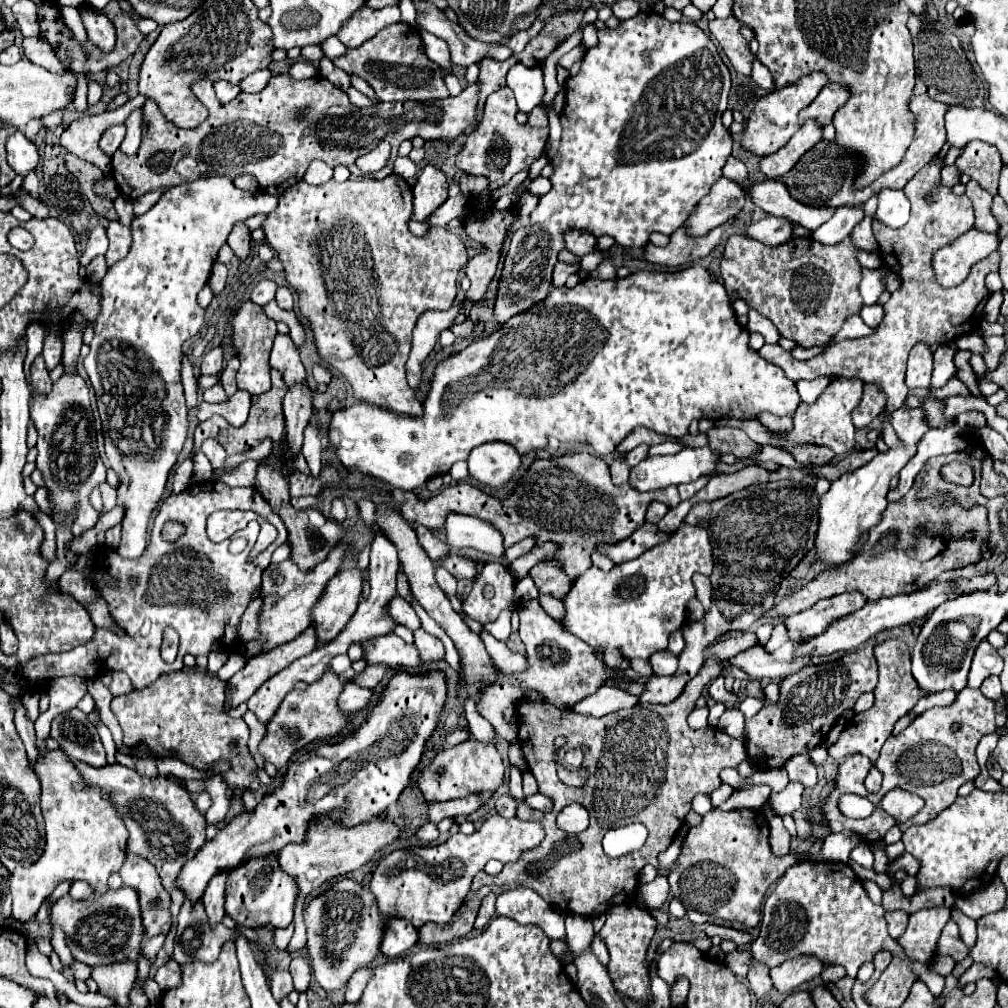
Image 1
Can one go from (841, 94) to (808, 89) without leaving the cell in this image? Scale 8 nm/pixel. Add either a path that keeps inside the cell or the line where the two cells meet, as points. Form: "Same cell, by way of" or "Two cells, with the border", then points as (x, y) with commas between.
Two cells, with the border (801, 125), (799, 119), (800, 112), (811, 105), (826, 83)

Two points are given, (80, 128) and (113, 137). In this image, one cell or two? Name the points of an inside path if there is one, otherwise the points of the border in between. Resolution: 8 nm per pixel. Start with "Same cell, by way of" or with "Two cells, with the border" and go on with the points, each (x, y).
Two cells, with the border (111, 157), (109, 157), (102, 149), (100, 149), (99, 141), (103, 133), (109, 127), (115, 126), (117, 123), (124, 123)

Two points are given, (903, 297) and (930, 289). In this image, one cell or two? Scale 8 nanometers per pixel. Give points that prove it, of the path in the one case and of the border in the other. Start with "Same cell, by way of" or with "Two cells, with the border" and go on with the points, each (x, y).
Same cell, by way of (914, 293)

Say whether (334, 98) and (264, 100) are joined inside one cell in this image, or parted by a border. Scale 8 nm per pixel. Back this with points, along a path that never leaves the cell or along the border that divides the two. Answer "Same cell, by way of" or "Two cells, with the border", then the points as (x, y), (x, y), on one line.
Same cell, by way of (300, 96)

